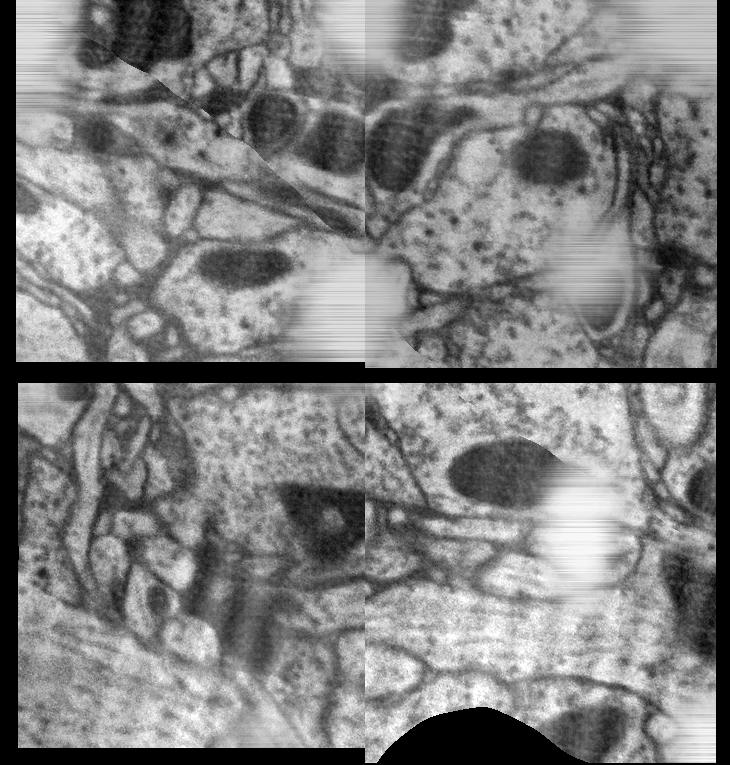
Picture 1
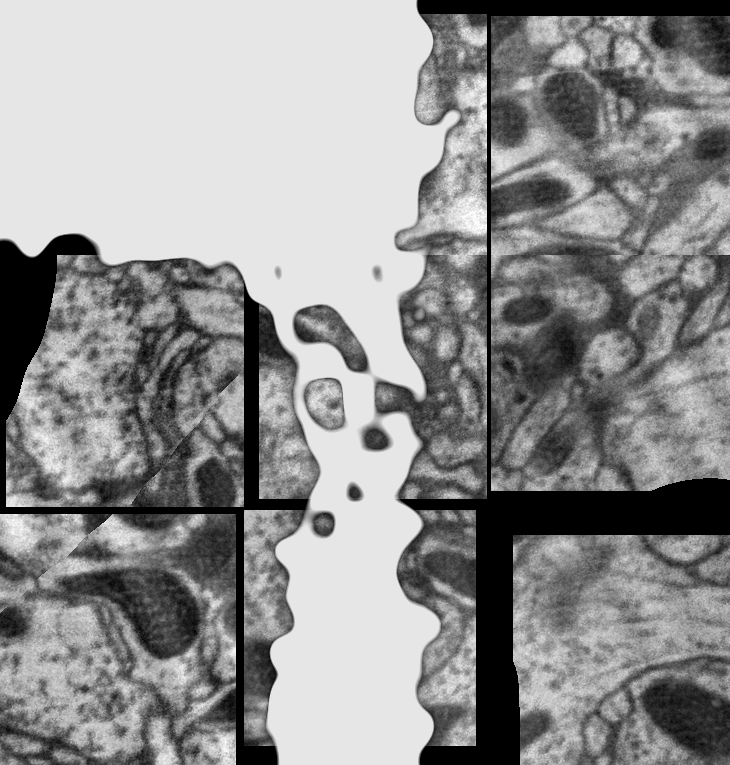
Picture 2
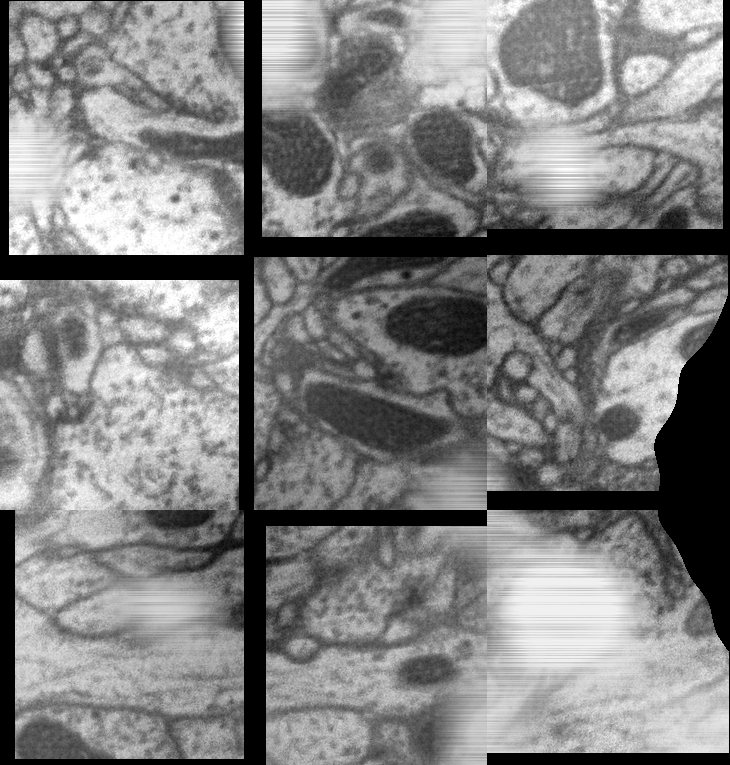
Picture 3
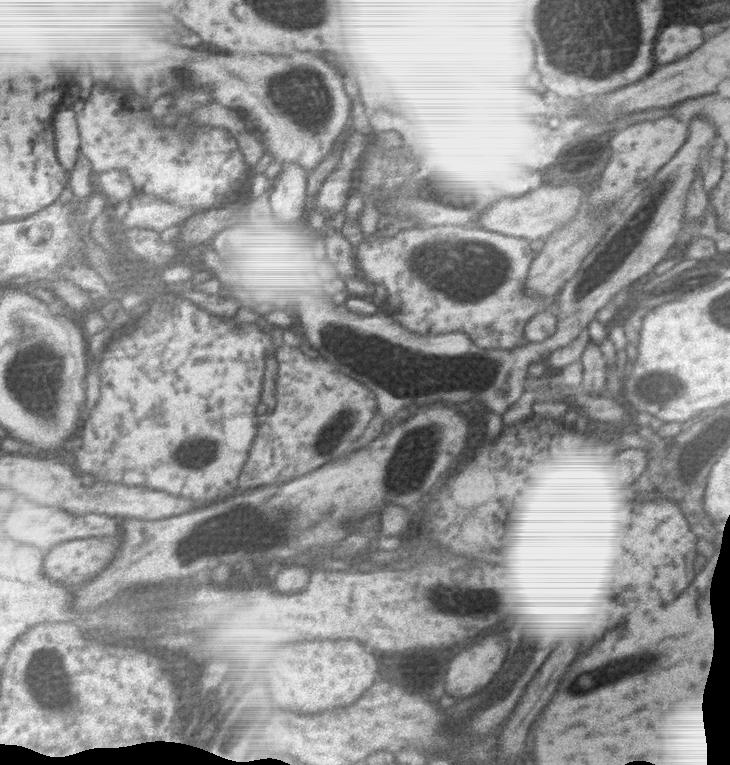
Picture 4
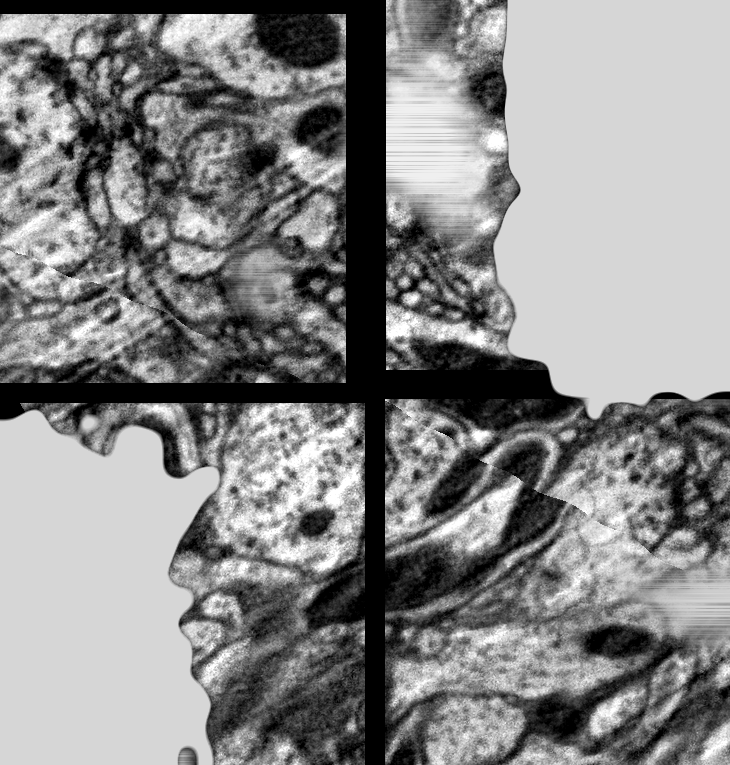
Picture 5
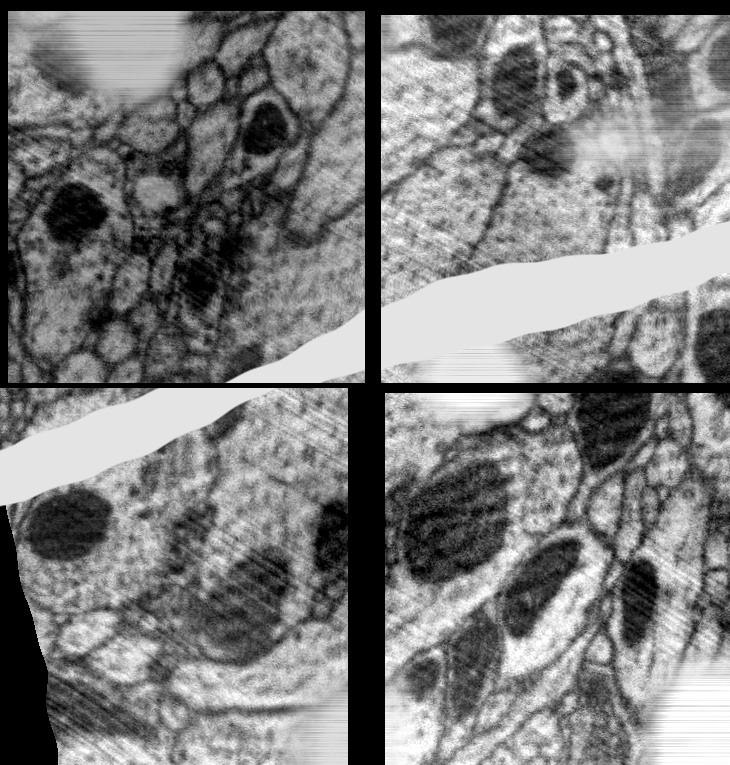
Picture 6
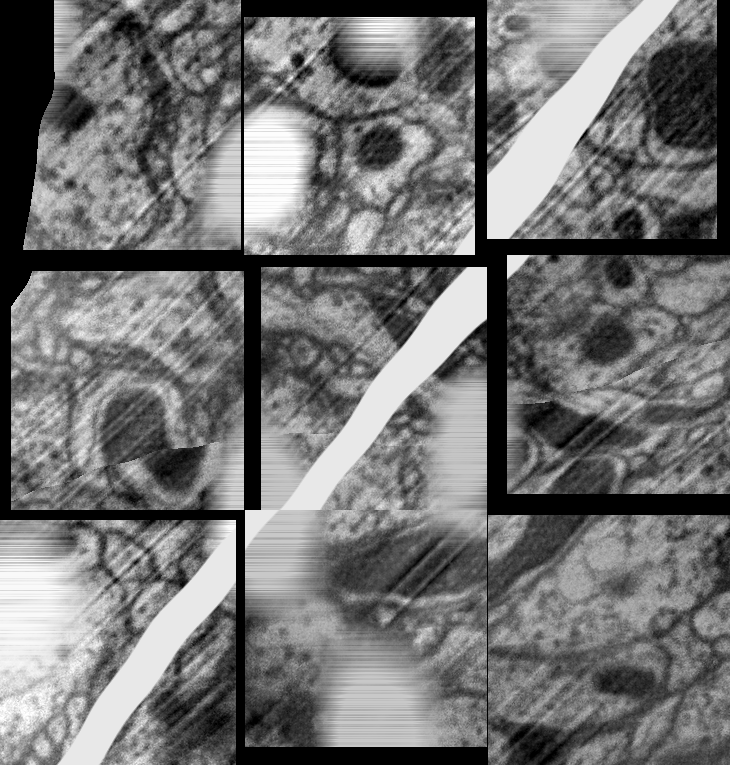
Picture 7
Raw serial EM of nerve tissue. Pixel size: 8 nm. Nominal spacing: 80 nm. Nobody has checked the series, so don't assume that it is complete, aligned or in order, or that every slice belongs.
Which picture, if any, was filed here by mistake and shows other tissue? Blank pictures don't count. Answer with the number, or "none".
6

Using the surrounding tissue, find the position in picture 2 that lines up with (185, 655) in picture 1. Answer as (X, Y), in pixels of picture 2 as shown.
(620, 363)

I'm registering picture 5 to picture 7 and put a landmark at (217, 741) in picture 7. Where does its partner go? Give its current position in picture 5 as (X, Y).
(233, 755)

